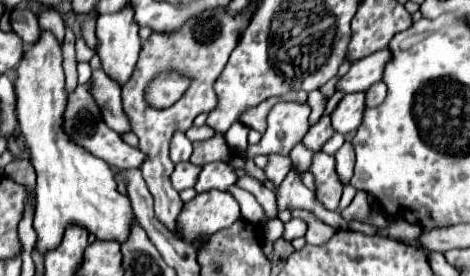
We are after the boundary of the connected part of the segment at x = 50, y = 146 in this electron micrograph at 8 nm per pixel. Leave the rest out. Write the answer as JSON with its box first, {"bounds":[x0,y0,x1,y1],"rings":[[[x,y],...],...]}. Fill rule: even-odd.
{"bounds":[16,33,134,255],"rings":[[[42,33],[36,45],[30,45],[24,53],[18,69],[16,69],[16,115],[20,123],[20,133],[24,137],[26,147],[32,155],[32,165],[36,169],[36,213],[34,213],[34,229],[38,233],[36,247],[44,255],[44,251],[54,249],[60,243],[64,227],[70,223],[84,225],[96,239],[112,239],[124,243],[128,237],[128,229],[134,223],[134,213],[126,195],[116,191],[116,181],[110,165],[80,145],[72,143],[64,133],[64,111],[68,103],[68,93],[64,89],[64,69],[62,69],[62,49],[52,33]]]}

